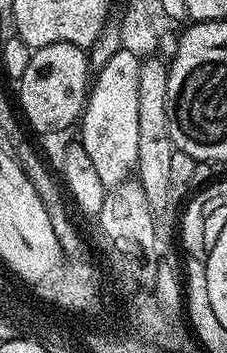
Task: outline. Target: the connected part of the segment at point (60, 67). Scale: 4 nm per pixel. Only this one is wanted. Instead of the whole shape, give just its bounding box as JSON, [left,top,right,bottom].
[17,43,93,133]

